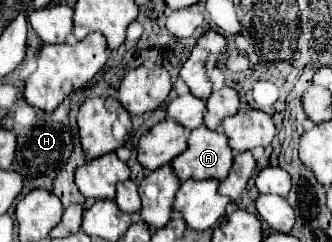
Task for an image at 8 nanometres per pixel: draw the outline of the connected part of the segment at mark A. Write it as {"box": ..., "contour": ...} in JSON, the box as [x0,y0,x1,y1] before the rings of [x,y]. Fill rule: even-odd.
{"box":[172,127,234,181],"contour":[[[198,127],[190,131],[188,149],[172,159],[174,173],[180,181],[188,179],[220,179],[228,177],[232,169],[234,153],[228,147],[222,131],[212,131],[208,127]]]}

